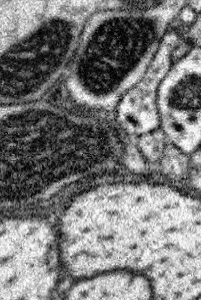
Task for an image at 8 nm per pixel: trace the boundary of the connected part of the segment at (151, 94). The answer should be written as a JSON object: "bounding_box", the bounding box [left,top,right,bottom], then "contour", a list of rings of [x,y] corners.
{"bounding_box":[117,31,182,139],"contour":[[[170,31],[166,33],[161,40],[159,50],[154,55],[149,69],[146,70],[145,78],[141,82],[138,82],[137,86],[128,90],[126,94],[122,94],[121,101],[118,102],[117,106],[117,122],[120,123],[121,129],[131,138],[135,139],[139,136],[154,132],[156,129],[160,129],[161,119],[156,104],[157,90],[164,81],[164,78],[166,78],[168,72],[170,72],[170,69],[172,69],[172,52],[181,43],[182,40],[178,32]]]}

